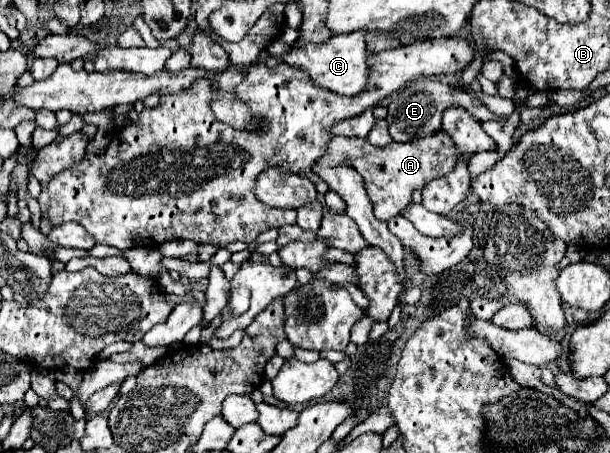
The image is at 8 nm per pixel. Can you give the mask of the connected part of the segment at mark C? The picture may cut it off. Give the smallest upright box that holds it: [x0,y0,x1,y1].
[281,32,367,96]

